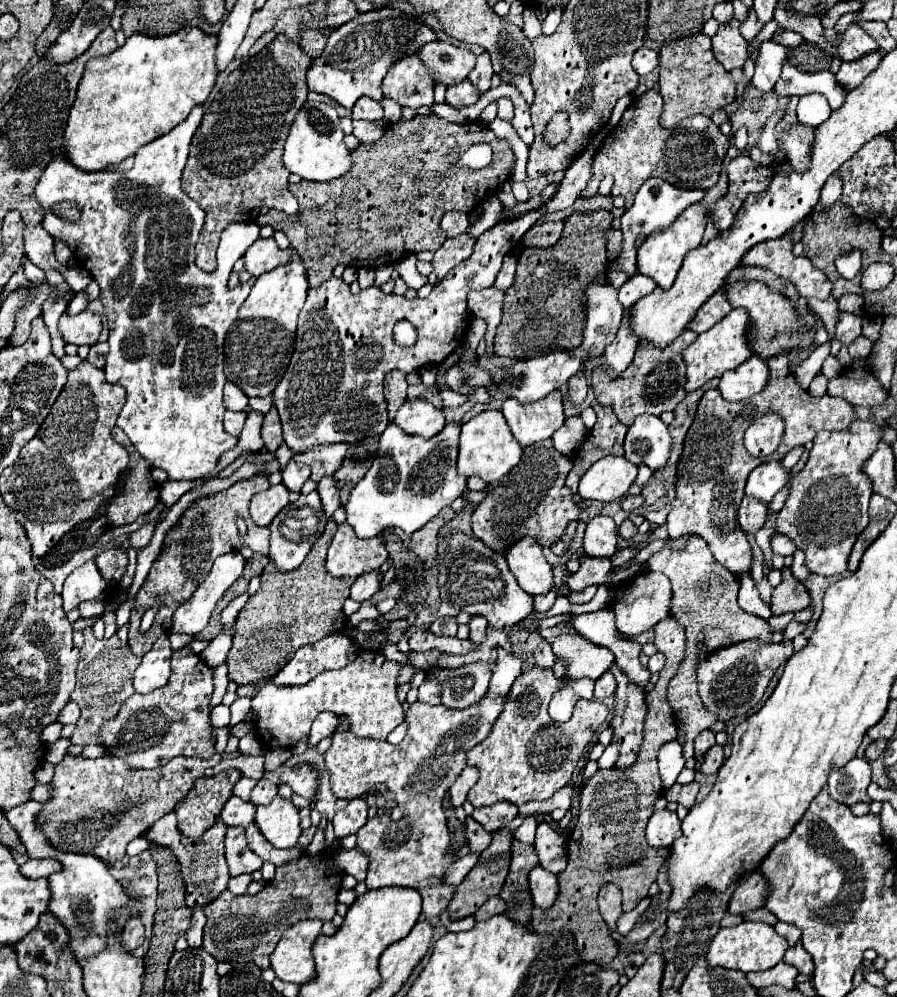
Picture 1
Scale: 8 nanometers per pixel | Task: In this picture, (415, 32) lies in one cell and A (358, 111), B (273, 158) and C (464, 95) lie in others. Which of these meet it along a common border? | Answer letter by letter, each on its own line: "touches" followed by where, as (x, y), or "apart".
A: touches (361, 97)
B: touches (306, 75)
C: apart

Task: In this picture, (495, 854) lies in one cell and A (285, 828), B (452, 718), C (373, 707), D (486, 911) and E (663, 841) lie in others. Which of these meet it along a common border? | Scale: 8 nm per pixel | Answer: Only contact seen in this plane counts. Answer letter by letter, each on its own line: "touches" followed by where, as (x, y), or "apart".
A: apart
B: touches (451, 899)
C: apart
D: touches (484, 902)
E: apart

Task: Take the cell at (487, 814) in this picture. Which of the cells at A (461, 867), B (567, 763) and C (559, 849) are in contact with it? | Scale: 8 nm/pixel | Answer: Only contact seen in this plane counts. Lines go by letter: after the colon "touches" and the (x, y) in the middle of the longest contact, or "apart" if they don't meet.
A: apart
B: touches (496, 802)
C: apart

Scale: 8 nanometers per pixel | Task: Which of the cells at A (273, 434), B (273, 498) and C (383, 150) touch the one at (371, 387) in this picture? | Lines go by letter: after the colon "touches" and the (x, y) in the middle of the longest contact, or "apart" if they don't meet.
A: touches (280, 422)
B: apart
C: touches (321, 282)

